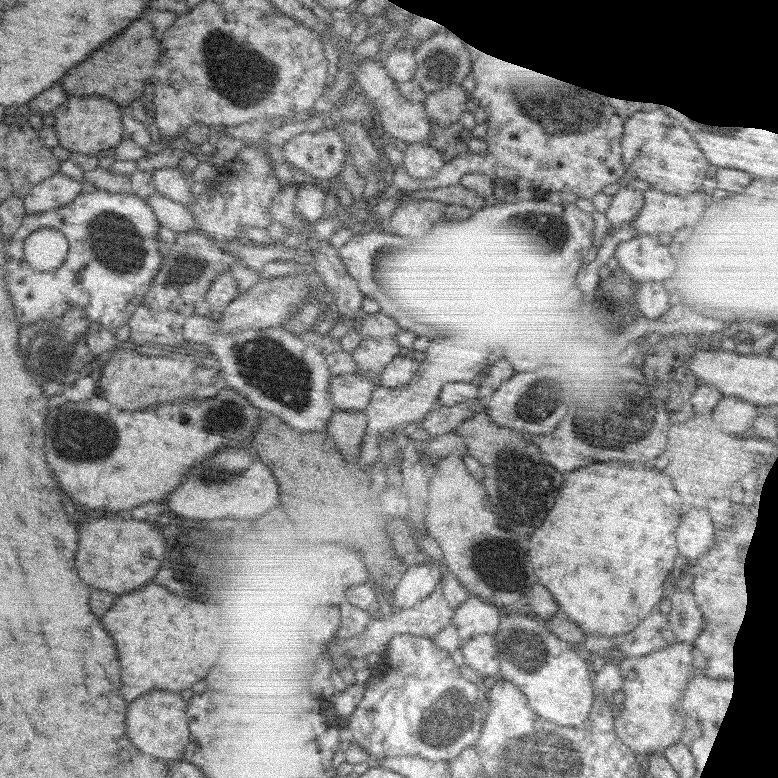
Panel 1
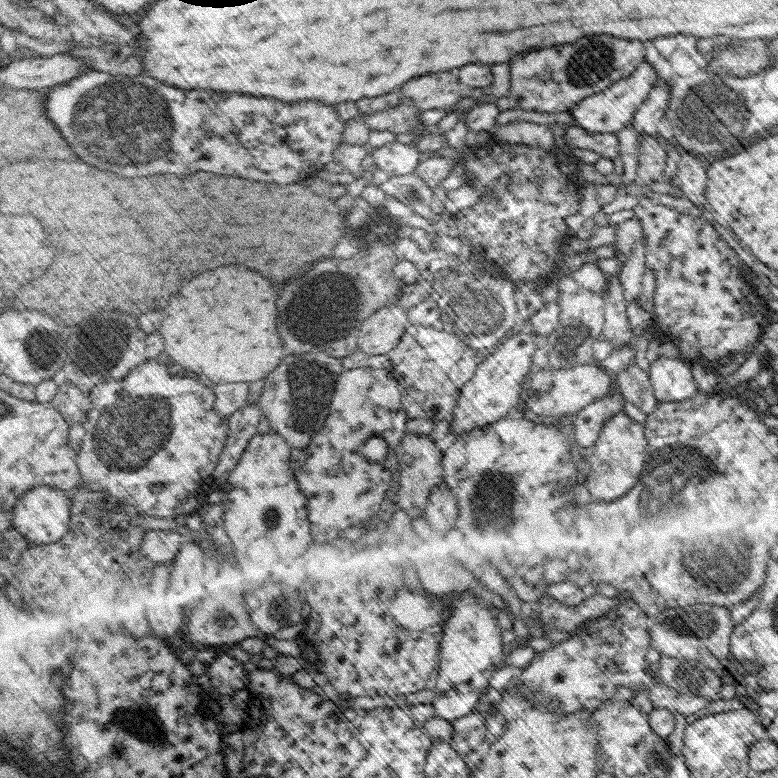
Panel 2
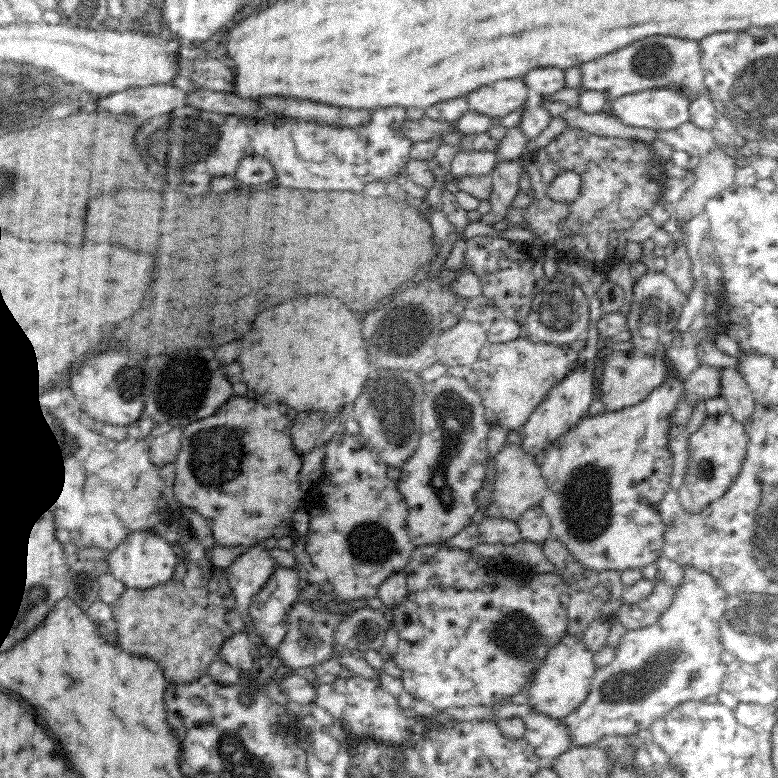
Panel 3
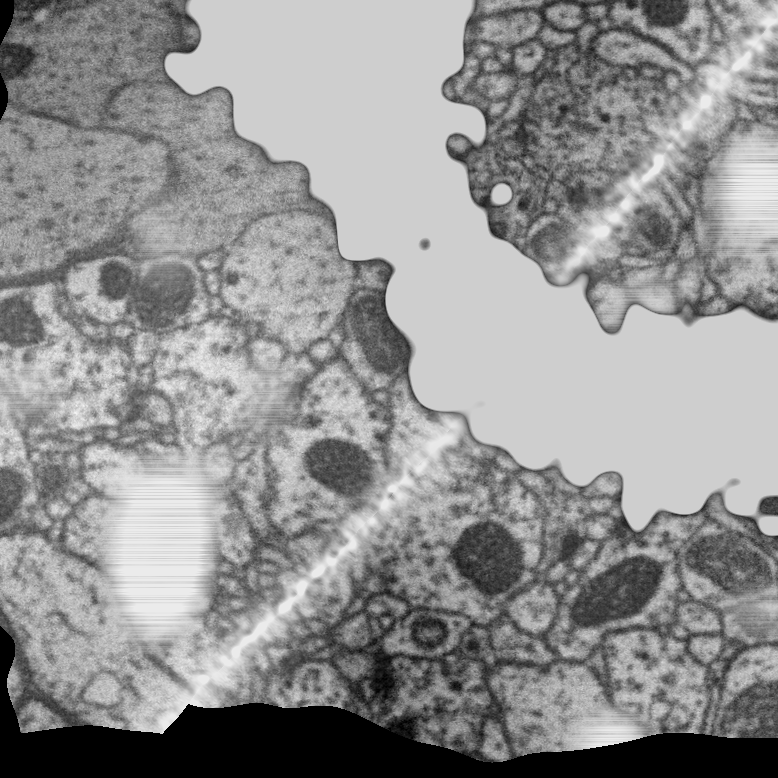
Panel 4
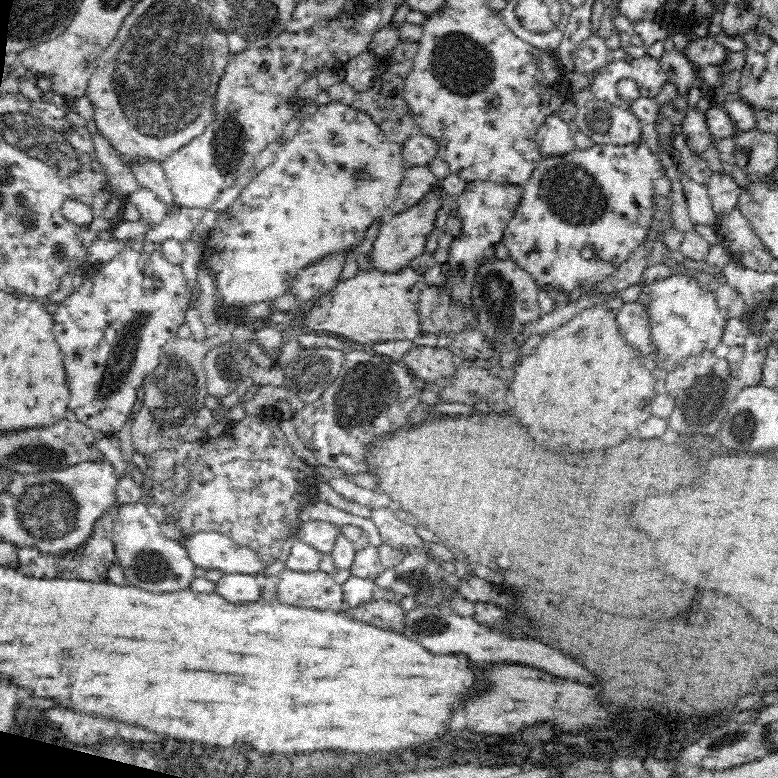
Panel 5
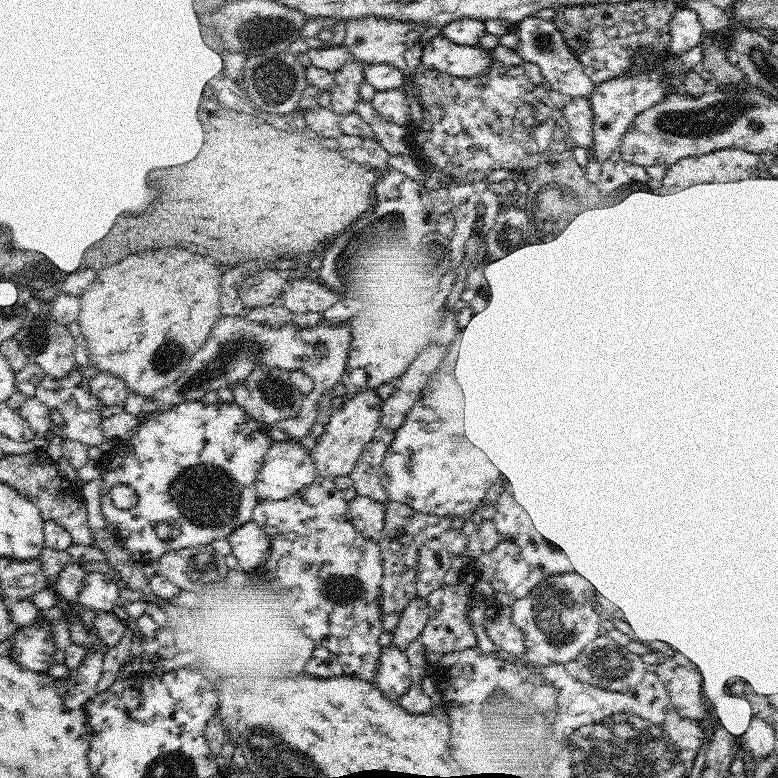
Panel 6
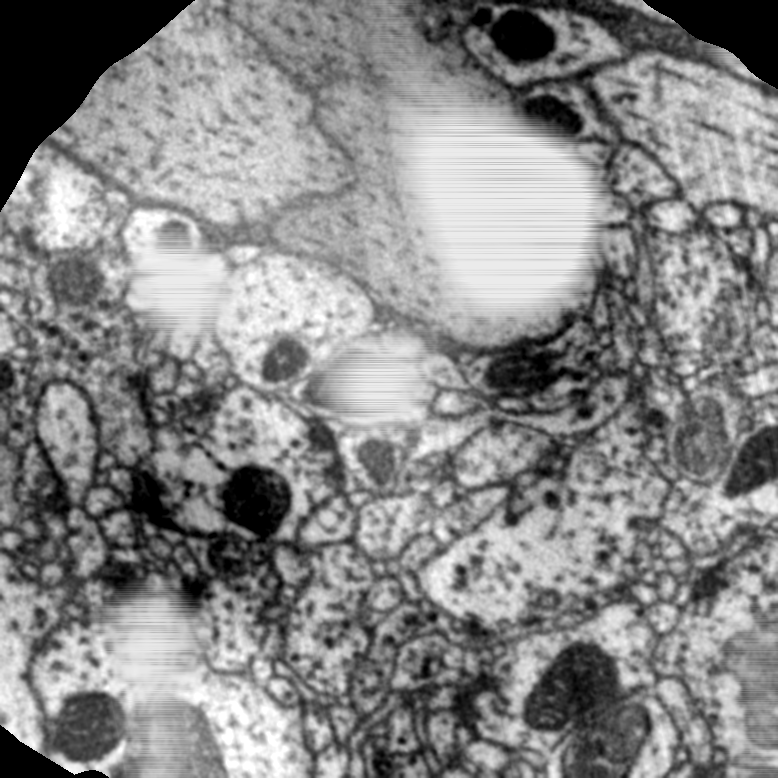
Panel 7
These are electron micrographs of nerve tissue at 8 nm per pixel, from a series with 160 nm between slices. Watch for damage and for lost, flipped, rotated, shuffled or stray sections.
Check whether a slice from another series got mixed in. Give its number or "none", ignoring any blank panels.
1

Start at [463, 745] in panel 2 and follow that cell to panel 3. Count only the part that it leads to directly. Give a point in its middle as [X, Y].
[677, 660]

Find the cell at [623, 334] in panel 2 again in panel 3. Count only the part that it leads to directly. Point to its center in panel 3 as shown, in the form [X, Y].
[679, 263]

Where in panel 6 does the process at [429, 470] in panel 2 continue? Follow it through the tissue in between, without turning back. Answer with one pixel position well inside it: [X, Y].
[367, 473]

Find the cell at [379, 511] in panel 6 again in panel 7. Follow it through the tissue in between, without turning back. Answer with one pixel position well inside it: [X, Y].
[386, 593]

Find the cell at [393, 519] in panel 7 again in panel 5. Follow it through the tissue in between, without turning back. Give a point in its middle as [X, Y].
[402, 237]

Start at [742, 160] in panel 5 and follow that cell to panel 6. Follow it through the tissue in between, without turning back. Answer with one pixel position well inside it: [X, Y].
[18, 580]

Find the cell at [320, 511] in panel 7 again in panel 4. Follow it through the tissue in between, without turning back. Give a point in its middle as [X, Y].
[426, 424]

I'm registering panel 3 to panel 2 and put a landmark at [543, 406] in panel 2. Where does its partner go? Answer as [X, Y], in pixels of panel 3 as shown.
[631, 400]

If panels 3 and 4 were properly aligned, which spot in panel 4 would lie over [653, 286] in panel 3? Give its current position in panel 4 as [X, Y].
[655, 212]

